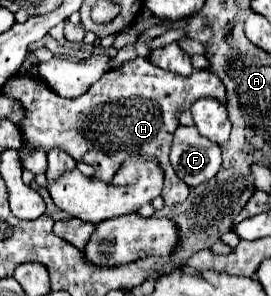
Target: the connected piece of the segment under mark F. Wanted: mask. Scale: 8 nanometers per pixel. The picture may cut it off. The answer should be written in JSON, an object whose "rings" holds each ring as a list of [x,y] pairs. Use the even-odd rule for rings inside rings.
{"rings":[[[180,125],[174,133],[170,163],[186,185],[200,185],[218,173],[222,165],[220,147],[212,141],[206,141],[196,127]]]}

